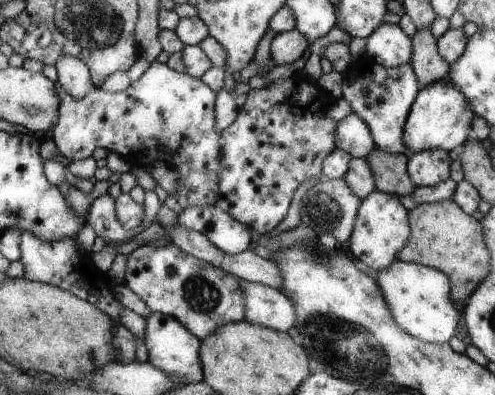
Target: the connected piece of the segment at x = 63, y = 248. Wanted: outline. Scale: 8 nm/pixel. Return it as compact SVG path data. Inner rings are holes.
M23 231L20 236L20 261L24 265L24 275L30 281L38 281L42 284L54 285L58 289L64 289L89 301L92 305L98 306L102 313L112 318L112 345L118 349L117 364L132 363L135 360L136 339L133 333L120 323L122 309L128 309L120 303L114 296L115 285L111 282L106 272L101 272L92 262L90 252L84 253L76 246L78 235L66 237L66 239L56 239L56 241L44 241L38 239L32 231Z

